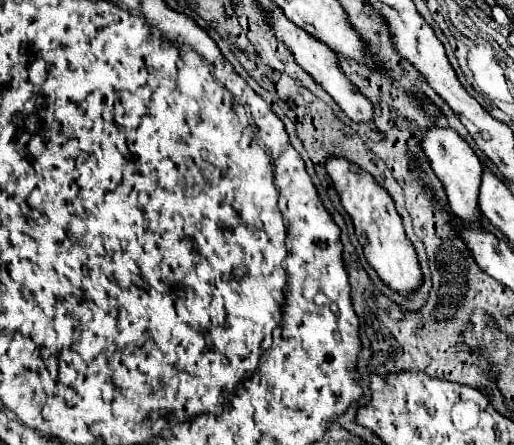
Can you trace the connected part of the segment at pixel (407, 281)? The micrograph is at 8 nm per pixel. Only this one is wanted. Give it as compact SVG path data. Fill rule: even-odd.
M342 157L328 159L326 171L340 195L340 203L342 203L344 211L350 215L350 219L354 223L358 241L364 243L364 237L366 237L368 245L364 245L364 247L368 247L368 249L364 249L364 253L366 253L368 263L378 273L378 277L392 291L396 291L402 297L408 297L410 293L414 293L422 285L422 267L418 263L414 245L410 243L410 239L404 233L402 217L394 209L394 203L388 197L388 193L384 193L384 189L380 189L380 185L376 185L376 181L372 181L370 173L366 173L358 165L352 165L350 161L346 161Z

